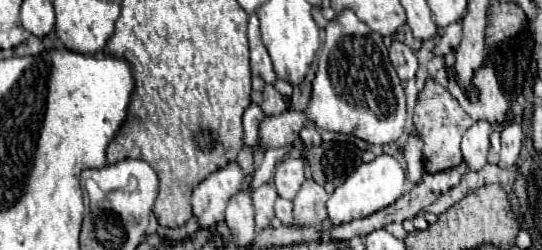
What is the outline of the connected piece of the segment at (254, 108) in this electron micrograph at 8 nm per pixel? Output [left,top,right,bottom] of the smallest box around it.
[242,105,264,147]

